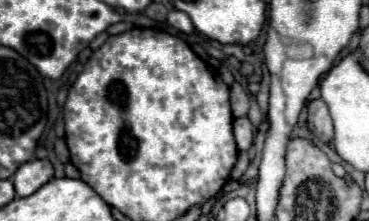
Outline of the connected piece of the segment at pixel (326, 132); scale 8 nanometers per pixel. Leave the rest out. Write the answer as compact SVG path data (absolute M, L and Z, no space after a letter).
M316 98L316 100L312 100L308 104L308 128L324 144L332 142L332 138L334 138L332 118L330 118L328 106L326 106L326 102L322 98Z

